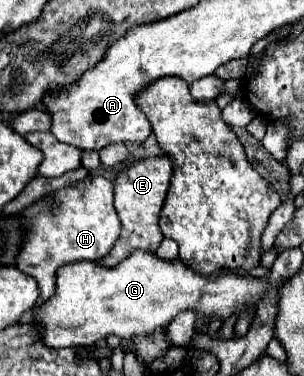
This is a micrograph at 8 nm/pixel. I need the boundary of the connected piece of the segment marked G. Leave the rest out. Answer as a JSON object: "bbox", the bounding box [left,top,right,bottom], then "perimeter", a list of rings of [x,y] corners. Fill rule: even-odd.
{"bbox":[34,250,268,348],"perimeter":[[[136,250],[122,264],[104,268],[98,262],[80,260],[78,264],[66,264],[56,272],[56,292],[50,300],[34,306],[34,326],[40,330],[40,338],[50,348],[78,348],[92,346],[104,340],[108,334],[116,334],[122,340],[134,336],[148,336],[156,328],[166,326],[172,318],[192,308],[206,320],[240,314],[250,302],[258,304],[266,294],[268,278],[236,276],[228,270],[220,270],[212,280],[188,268],[182,260],[166,262],[152,252]]]}

